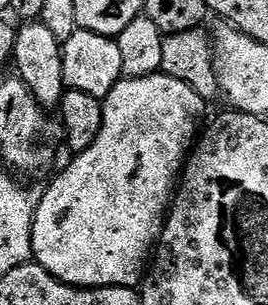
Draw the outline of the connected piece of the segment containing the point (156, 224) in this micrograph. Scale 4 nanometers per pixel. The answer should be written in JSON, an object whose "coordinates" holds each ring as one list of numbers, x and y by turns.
{"coordinates":[[160,71,150,77,127,77,119,82,106,97,103,98,103,127,99,131,99,139,87,147,87,151,76,154,73,162,50,183,45,189,45,194,37,201,37,210,33,220,33,255,32,260,42,265,52,277,68,285,75,285,82,289,101,289,104,285,118,285,128,289,140,286,146,272,145,260,150,260,155,246,165,227,165,218,169,212,171,198,175,193,175,186,183,172,183,166,199,136,197,124,201,121,201,112,205,109,206,102,187,83]]}

